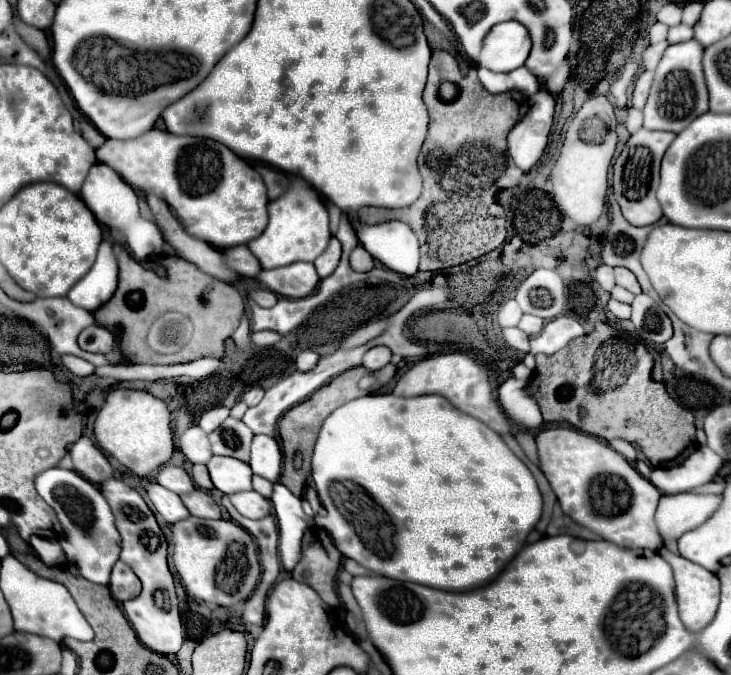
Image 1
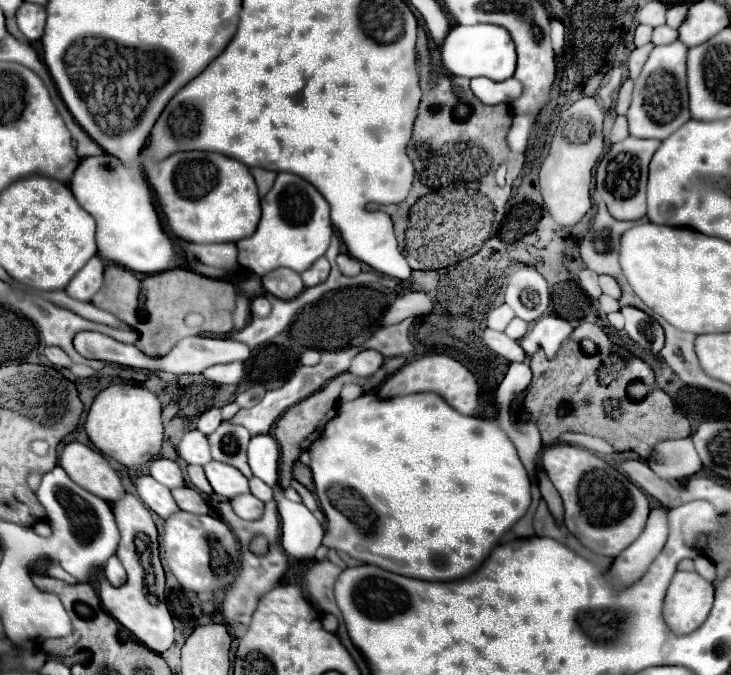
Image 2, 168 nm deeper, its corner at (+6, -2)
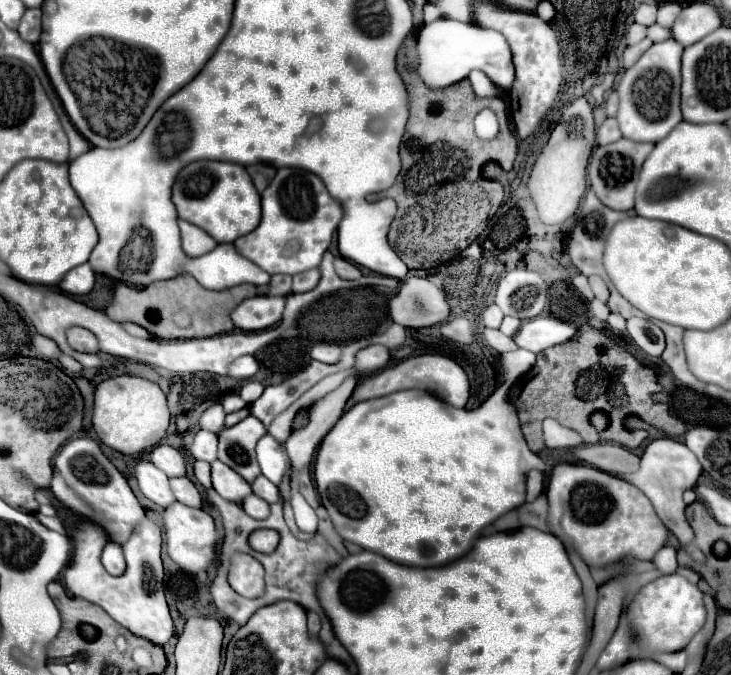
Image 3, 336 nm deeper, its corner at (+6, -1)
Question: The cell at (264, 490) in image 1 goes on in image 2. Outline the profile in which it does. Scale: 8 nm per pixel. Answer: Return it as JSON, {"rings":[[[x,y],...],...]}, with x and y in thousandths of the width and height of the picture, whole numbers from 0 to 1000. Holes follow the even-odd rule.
{"rings":[[[342,708],[342,729],[350,735],[350,738],[356,738],[358,744],[367,744],[367,741],[372,741],[372,723],[367,720],[367,717],[361,717],[356,708]]]}

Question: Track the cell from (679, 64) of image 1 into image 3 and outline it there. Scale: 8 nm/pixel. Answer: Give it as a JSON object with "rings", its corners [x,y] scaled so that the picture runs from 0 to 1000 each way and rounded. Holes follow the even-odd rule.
{"rings":[[[922,58],[895,64],[873,87],[873,93],[854,108],[854,114],[845,126],[848,161],[845,161],[843,176],[848,182],[848,194],[856,206],[900,212],[933,179],[933,164],[930,164],[930,84],[933,84],[933,76],[936,76],[936,70]]]}

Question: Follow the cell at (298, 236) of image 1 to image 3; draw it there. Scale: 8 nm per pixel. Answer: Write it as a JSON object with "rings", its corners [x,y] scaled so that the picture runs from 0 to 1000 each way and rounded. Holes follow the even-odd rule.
{"rings":[[[380,250],[358,286],[358,327],[356,333],[320,357],[328,378],[350,390],[369,407],[405,407],[438,393],[443,372],[454,360],[454,348],[468,324],[465,304],[451,292],[443,271],[416,250]]]}

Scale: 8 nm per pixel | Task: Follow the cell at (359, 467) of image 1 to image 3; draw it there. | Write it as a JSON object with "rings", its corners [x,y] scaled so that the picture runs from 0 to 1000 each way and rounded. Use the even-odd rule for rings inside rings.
{"rings":[[[698,567],[684,570],[654,606],[637,609],[637,606],[624,606],[618,600],[613,600],[610,594],[594,588],[585,579],[577,576],[558,576],[558,579],[544,579],[544,582],[534,582],[528,588],[517,588],[517,591],[506,591],[506,594],[492,594],[487,597],[482,606],[476,606],[462,627],[451,636],[451,641],[440,650],[435,671],[432,671],[432,686],[430,686],[430,710],[432,710],[432,721],[440,739],[440,748],[446,751],[446,757],[451,760],[451,769],[460,781],[460,787],[465,790],[465,796],[471,801],[487,804],[495,813],[512,816],[512,819],[523,819],[528,828],[547,834],[547,837],[569,837],[569,840],[605,840],[616,831],[624,831],[629,825],[635,825],[651,804],[651,799],[659,793],[659,787],[673,778],[681,766],[687,766],[689,760],[709,754],[717,742],[720,742],[720,701],[725,695],[750,695],[750,686],[728,671],[714,647],[711,630],[709,630],[709,615],[706,615],[706,603],[700,600],[700,594],[695,591],[695,576]]]}

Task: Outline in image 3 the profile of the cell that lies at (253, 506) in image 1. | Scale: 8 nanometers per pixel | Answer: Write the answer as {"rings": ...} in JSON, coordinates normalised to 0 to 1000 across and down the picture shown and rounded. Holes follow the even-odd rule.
{"rings":[[[339,733],[334,742],[331,742],[331,754],[345,766],[345,769],[364,769],[369,763],[369,748],[353,736],[353,733]]]}

